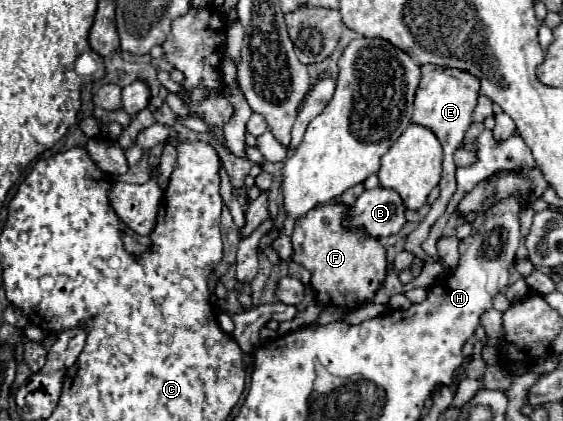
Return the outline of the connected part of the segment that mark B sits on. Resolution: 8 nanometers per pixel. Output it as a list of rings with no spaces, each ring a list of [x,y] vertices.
[[[377,186],[365,190],[349,208],[347,226],[365,228],[371,236],[391,236],[405,226],[405,204],[395,190]]]

